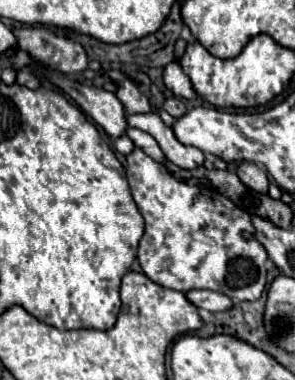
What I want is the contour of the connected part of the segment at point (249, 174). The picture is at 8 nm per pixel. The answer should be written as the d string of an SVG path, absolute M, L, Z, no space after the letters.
M241 162L239 168L237 168L237 176L241 178L241 182L255 190L255 192L261 192L265 194L267 192L267 186L269 186L269 178L265 174L265 170L253 162Z

